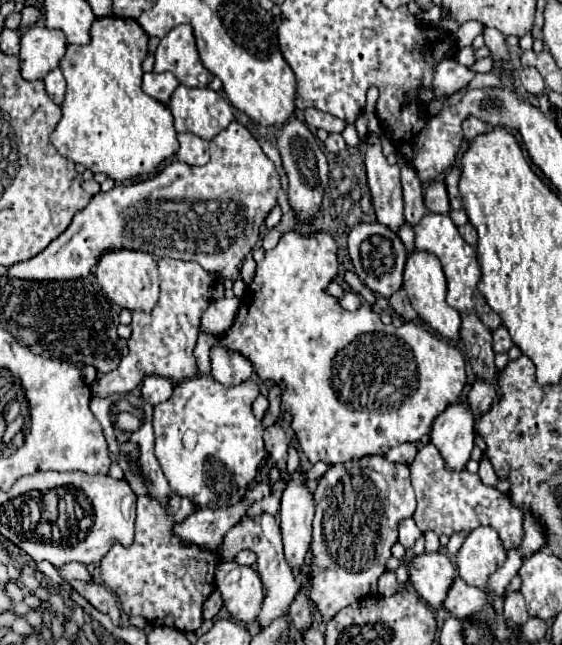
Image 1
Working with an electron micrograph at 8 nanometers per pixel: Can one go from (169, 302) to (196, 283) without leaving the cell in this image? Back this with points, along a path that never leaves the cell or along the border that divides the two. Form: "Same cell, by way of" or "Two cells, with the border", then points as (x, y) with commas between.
Same cell, by way of (187, 300)

